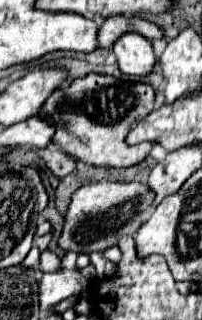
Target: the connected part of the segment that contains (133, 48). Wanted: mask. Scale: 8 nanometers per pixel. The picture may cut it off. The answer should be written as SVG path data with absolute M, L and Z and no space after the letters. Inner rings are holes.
M126 33L114 43L114 55L124 75L146 77L156 65L156 57L150 41L138 33Z

